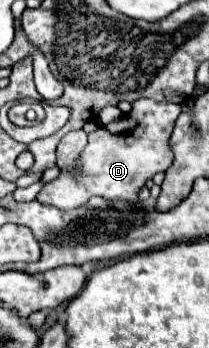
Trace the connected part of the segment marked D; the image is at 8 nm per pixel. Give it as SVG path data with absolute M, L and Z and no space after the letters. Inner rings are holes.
M150 98L136 100L130 114L88 134L88 146L80 158L80 172L76 176L60 172L54 182L40 190L36 200L60 210L76 210L76 206L84 206L84 202L92 196L138 202L138 192L146 186L146 182L156 172L172 166L172 150L168 140L180 112L182 108L178 104L160 104Z

